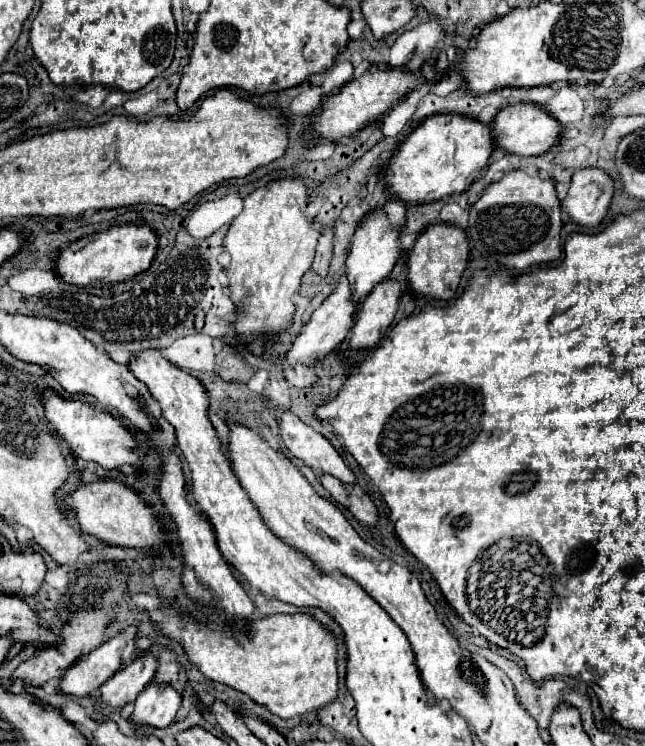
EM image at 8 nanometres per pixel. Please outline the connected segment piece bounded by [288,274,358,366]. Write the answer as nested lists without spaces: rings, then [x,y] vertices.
[[[346,274],[340,276],[338,286],[334,292],[322,302],[322,306],[312,314],[310,322],[306,324],[304,332],[298,334],[298,338],[292,344],[292,350],[288,352],[288,362],[296,364],[302,362],[306,366],[312,366],[316,360],[322,360],[328,352],[332,352],[340,342],[350,332],[350,324],[354,324],[354,312],[358,312],[358,304],[352,302],[352,292],[350,292],[350,282],[346,280]]]

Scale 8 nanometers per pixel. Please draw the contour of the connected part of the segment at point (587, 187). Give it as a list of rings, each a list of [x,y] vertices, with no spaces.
[[[584,168],[572,176],[568,196],[562,208],[582,226],[598,226],[610,208],[614,196],[614,180],[600,168]]]

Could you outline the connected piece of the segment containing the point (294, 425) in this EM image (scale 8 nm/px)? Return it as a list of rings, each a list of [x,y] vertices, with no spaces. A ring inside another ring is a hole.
[[[290,410],[280,414],[280,438],[288,452],[308,464],[314,472],[332,474],[344,484],[354,484],[354,474],[344,464],[334,446]]]

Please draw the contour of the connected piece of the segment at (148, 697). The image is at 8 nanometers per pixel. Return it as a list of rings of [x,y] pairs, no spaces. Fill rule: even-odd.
[[[148,684],[142,694],[134,700],[134,712],[130,714],[130,722],[134,728],[152,726],[166,728],[174,722],[174,716],[180,708],[182,696],[166,686],[166,684]]]

